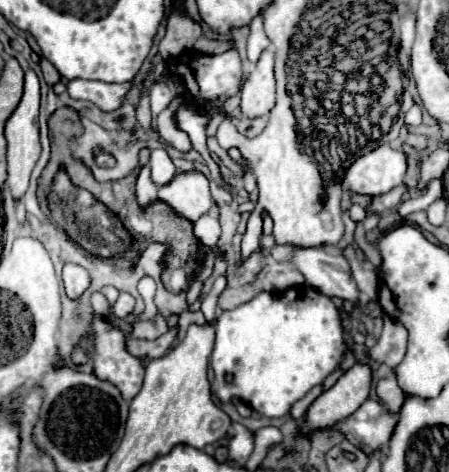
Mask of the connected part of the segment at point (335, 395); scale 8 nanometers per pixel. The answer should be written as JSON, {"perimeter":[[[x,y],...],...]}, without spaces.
{"perimeter":[[[354,363],[334,387],[324,391],[308,409],[306,423],[300,423],[302,433],[312,433],[312,429],[328,429],[336,421],[350,417],[370,395],[372,369],[366,363]]]}

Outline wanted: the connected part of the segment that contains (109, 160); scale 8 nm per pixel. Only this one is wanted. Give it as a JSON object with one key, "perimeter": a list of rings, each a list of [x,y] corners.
{"perimeter":[[[98,149],[98,151],[94,151],[94,163],[98,167],[114,167],[116,159],[114,159],[112,153],[106,153],[104,149]]]}

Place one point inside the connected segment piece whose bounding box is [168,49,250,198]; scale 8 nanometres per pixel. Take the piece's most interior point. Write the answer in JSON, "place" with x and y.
{"place":[207,79]}

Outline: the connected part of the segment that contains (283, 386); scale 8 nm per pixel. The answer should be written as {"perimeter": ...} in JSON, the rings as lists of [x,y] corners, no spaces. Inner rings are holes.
{"perimeter":[[[308,285],[288,287],[278,295],[262,291],[248,303],[216,317],[216,339],[210,357],[214,393],[222,403],[236,397],[264,417],[284,417],[298,399],[340,367],[342,357],[344,327],[330,297]],[[226,373],[234,375],[230,385],[224,381]]]}

